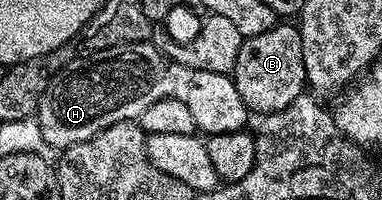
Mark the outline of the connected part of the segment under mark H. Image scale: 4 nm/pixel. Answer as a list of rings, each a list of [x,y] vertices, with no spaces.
[[[147,41],[128,42],[126,46],[111,46],[108,50],[86,57],[89,58],[86,62],[78,61],[72,68],[56,75],[43,92],[41,99],[37,101],[35,117],[43,132],[45,143],[54,151],[66,150],[75,144],[91,140],[111,124],[140,119],[141,114],[147,112],[147,108],[151,108],[151,104],[164,98],[174,98],[182,104],[187,104],[187,108],[191,108],[191,116],[195,116],[195,124],[202,135],[234,134],[236,130],[246,129],[245,121],[251,118],[251,111],[243,104],[243,96],[239,96],[239,88],[235,88],[230,75],[179,64],[158,47],[157,51],[153,45],[152,41]]]

